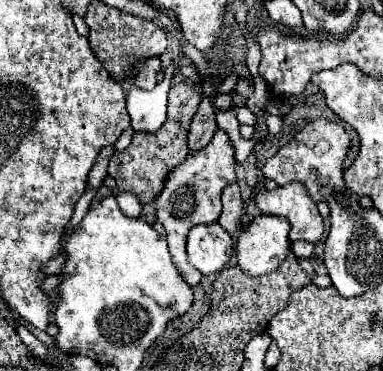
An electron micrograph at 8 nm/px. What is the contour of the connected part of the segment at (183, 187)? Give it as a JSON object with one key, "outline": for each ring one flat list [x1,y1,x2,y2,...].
{"outline":[[219,129,213,135,211,143,203,151,189,153,187,159,177,169,173,169,173,173,165,181,165,189,157,197,157,221,167,231,171,259,173,259,177,271,181,273,183,281,193,289,199,285,203,275,197,269,193,269,187,261,185,237,191,227,201,225,201,223,209,225,219,219,219,215,221,215,221,189,233,181,235,181,235,151,229,141,229,135]]}

